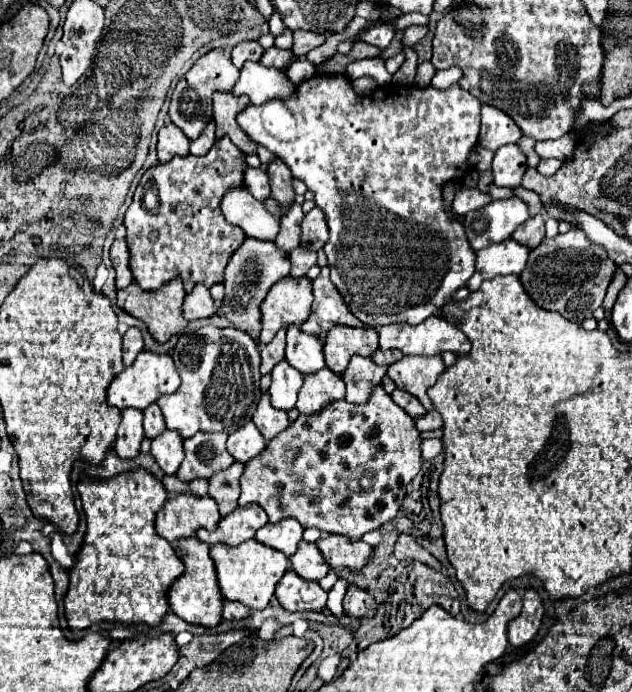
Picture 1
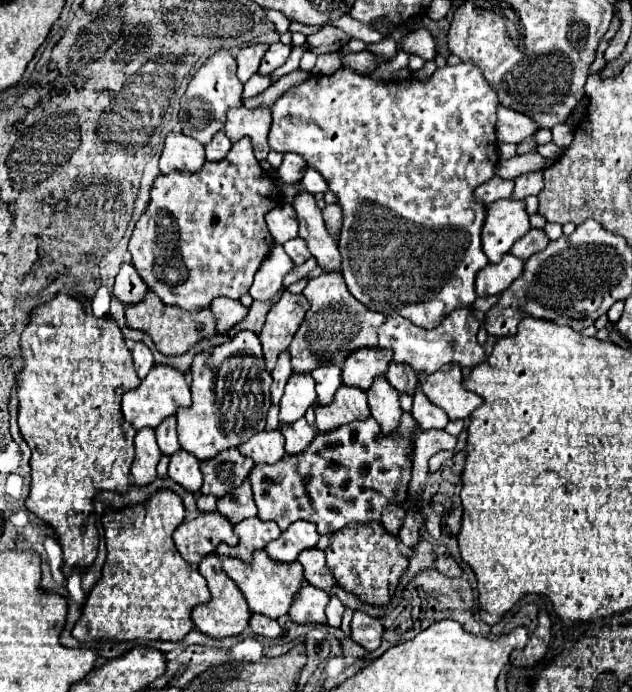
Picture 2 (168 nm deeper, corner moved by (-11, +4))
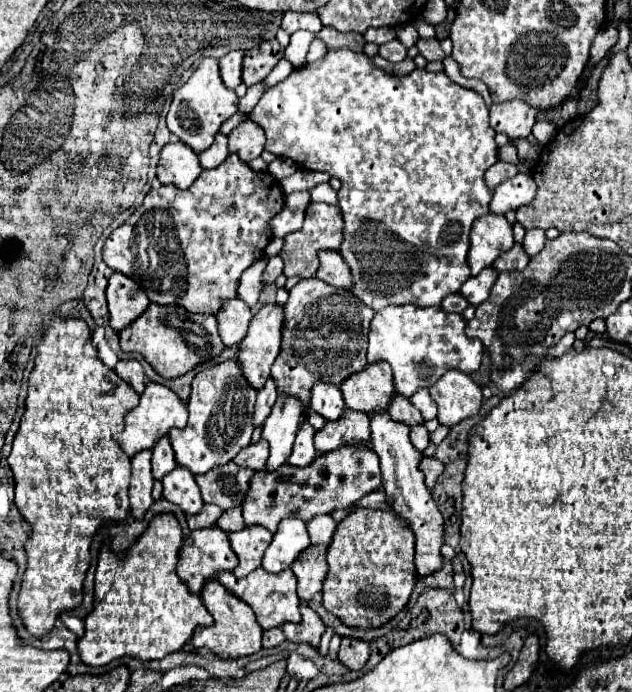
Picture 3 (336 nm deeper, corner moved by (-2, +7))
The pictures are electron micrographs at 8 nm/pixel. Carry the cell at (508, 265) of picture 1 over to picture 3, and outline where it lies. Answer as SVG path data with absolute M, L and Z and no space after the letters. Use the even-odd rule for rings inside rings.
M487 268L487 270L483 270L479 276L469 278L469 280L461 286L459 294L461 294L463 298L467 298L467 302L469 302L471 306L477 306L479 302L483 302L483 300L487 298L491 286L495 284L495 278L497 278L497 272L495 272L493 268Z

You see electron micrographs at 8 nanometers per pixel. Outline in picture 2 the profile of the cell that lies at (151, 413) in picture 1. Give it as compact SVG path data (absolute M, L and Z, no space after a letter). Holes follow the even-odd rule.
M176 415L166 417L158 427L156 427L156 441L158 447L164 455L172 455L174 451L180 449L178 445L178 433L176 433Z

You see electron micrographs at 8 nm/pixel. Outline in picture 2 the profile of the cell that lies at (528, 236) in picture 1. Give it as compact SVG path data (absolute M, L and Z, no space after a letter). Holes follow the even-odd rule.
M530 229L520 241L516 241L516 245L512 245L510 253L522 259L528 259L532 253L538 253L542 249L546 249L546 245L550 243L548 235L544 233L544 229Z

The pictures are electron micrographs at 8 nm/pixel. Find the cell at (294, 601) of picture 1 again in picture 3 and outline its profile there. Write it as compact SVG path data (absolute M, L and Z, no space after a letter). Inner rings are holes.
M301 604L301 624L295 626L295 624L287 624L287 626L281 626L287 640L289 642L305 642L313 648L319 648L319 642L321 642L321 636L325 634L325 624L321 622L319 614L313 612L307 604Z

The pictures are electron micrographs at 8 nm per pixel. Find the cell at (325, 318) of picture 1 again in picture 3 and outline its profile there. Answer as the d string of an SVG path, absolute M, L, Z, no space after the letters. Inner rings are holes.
M319 278L297 282L283 308L285 322L281 332L281 352L271 368L277 392L293 396L303 404L303 420L311 412L311 388L315 382L327 382L341 386L351 374L361 372L367 366L367 334L373 310L359 302L347 290L335 290Z

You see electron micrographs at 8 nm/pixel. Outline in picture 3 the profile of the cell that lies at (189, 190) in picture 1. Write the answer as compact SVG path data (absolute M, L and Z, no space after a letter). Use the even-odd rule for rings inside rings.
M229 154L221 166L203 170L189 190L175 186L151 188L131 218L105 240L103 260L109 268L139 282L151 302L217 314L223 300L237 298L241 274L263 258L263 250L273 238L269 220L283 208L285 194L279 182L269 172L253 172L239 162L237 154ZM171 218L187 274L179 274L179 260L173 260Z

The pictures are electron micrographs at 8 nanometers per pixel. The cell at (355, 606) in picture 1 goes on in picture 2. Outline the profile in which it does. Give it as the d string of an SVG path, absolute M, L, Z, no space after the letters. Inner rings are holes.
M354 611L354 617L352 617L352 639L356 643L360 643L368 651L378 649L380 641L382 641L382 633L384 633L384 627L382 627L380 619L370 617L364 611Z

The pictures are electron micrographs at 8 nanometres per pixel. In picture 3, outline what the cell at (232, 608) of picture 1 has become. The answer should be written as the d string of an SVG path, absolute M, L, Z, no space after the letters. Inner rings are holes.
M281 628L263 632L263 646L265 648L277 648L281 642L285 642L285 634L283 634Z

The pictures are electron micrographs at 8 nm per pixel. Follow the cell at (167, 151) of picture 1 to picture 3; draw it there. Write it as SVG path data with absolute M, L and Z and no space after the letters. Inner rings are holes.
M171 142L161 150L157 178L161 184L173 184L187 190L201 174L199 156L183 142Z

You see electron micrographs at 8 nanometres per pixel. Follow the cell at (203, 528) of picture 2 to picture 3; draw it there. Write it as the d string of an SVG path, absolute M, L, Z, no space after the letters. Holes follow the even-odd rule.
M217 526L191 532L193 542L183 544L177 576L187 584L191 594L201 596L205 582L217 578L223 570L233 570L239 560L229 544L227 534Z

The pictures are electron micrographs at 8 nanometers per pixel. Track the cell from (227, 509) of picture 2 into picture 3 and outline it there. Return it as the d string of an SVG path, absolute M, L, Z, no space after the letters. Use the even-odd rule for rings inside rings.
M237 506L235 510L227 510L223 512L223 516L217 520L217 526L223 530L223 532L235 532L235 530L243 530L245 528L245 522L243 522L243 516L241 516L241 506Z

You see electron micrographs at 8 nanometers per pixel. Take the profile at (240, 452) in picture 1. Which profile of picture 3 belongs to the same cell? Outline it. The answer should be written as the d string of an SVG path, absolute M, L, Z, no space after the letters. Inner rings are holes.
M259 440L257 444L249 444L247 448L243 448L233 462L235 462L237 466L241 466L241 468L263 470L267 458L269 458L269 446L267 446L267 442Z

